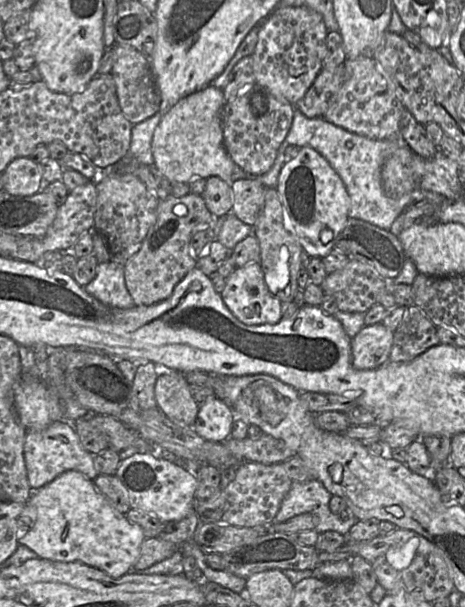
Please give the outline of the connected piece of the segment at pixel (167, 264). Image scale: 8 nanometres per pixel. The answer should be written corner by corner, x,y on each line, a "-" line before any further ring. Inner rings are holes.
171,194
165,199
160,199
154,225
140,249
124,264
125,283
134,305
153,305
172,294
175,286
197,266
197,259
190,250
193,231
213,224
213,219
201,195
176,197

